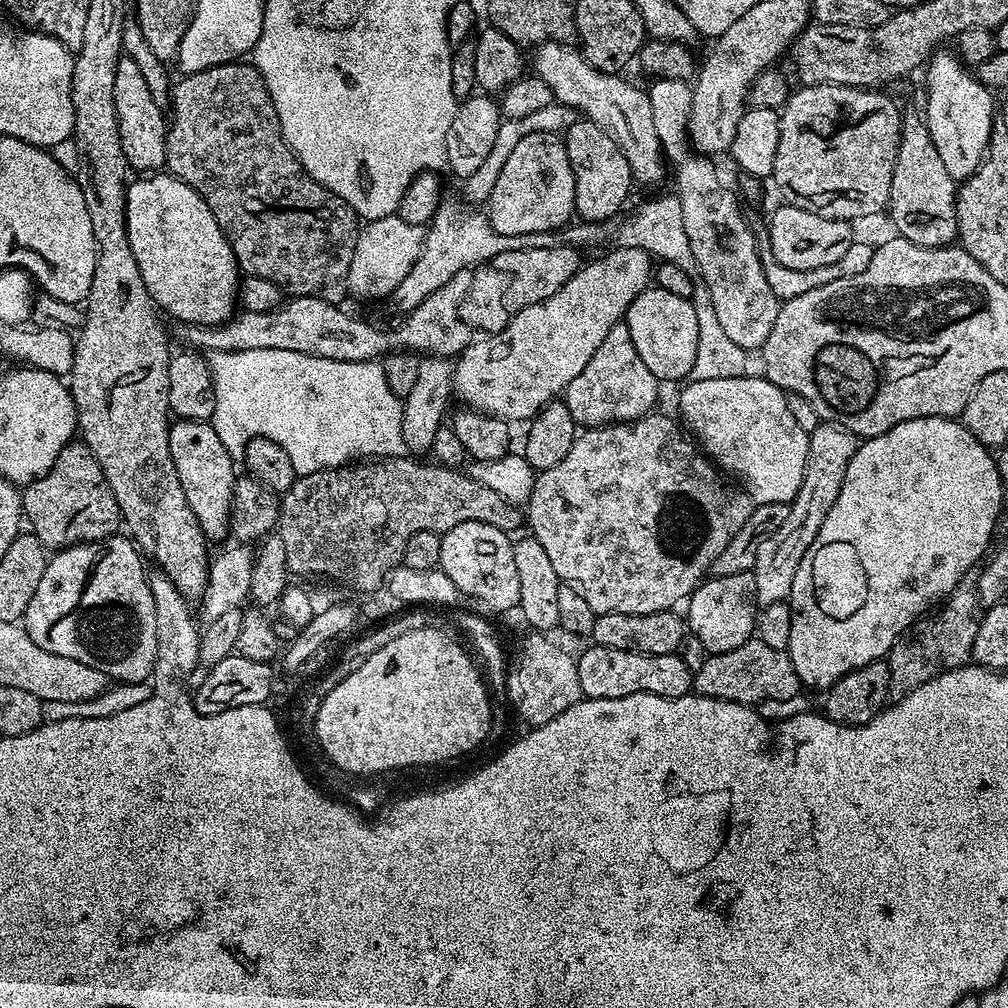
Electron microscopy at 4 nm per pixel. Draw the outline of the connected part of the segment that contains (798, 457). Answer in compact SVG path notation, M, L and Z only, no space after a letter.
M745 374L738 380L685 383L680 392L683 423L725 473L740 475L739 483L753 505L791 504L798 486L802 486L802 474L806 474L808 433L791 416L784 391L763 375L752 375Z

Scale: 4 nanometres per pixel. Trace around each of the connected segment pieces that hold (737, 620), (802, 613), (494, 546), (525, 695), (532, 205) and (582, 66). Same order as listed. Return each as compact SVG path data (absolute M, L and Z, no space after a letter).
M751 572L705 579L688 597L687 608L687 631L696 636L698 642L702 642L702 646L709 654L734 650L734 646L742 646L742 642L753 639L756 632L758 605L756 583Z
M946 416L914 418L910 422L902 422L886 430L886 434L867 437L850 458L846 466L846 478L842 482L842 490L838 490L838 498L834 501L834 506L830 506L830 514L826 514L826 522L822 522L822 530L818 530L818 538L814 538L810 550L806 550L798 566L798 574L794 574L794 586L790 597L792 625L786 651L794 662L794 670L798 674L801 685L805 689L827 690L846 674L875 660L884 660L898 637L917 623L927 613L924 612L927 608L935 609L960 585L960 581L971 573L968 571L972 567L975 569L981 563L982 557L989 551L988 543L992 540L992 531L994 533L997 531L998 521L1002 515L1000 507L1003 506L1004 500L1006 494L1002 490L1002 478L998 474L996 456L986 445L978 442L978 438L974 438L974 434L970 434L970 430L966 430L959 419Z
M462 522L454 530L443 533L442 558L440 571L458 586L461 597L469 596L488 608L497 608L504 612L507 608L515 609L520 602L518 594L518 570L514 566L514 543L509 533L498 530L486 522Z
M528 634L524 640L524 645L520 648L520 660L511 661L507 669L507 703L512 704L512 708L517 712L519 719L531 726L545 724L554 718L563 716L570 706L574 706L584 696L582 686L578 682L578 666L576 665L577 657L571 656L564 648L559 648L556 644L548 641L549 637L544 634Z
M550 132L526 134L526 138L514 146L506 166L502 166L498 183L486 201L486 215L494 230L507 236L555 232L573 219L575 210L574 170L563 139Z
M548 40L545 44L535 45L533 52L536 53L530 56L531 71L538 78L542 78L546 86L550 86L553 97L559 103L572 108L583 119L602 126L602 130L606 130L614 138L614 142L618 142L622 154L626 154L626 162L630 162L632 179L635 183L654 184L660 181L664 176L666 157L664 148L660 145L658 133L654 130L654 117L650 111L650 98L647 91L643 87L635 88L630 81L623 80L625 78L623 75L598 71L594 66L590 66L590 62L586 62L583 51L575 47L572 49L572 46L571 43L559 40Z

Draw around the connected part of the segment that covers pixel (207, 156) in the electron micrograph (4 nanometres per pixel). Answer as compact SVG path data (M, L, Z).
M233 62L219 64L208 68L205 72L189 72L179 77L181 80L171 85L170 88L170 123L167 125L168 137L166 138L166 154L164 163L167 171L177 176L186 186L190 186L210 206L218 226L224 231L224 236L232 244L232 252L236 255L236 262L241 273L266 278L266 282L274 282L274 286L280 288L281 293L289 297L309 296L310 298L322 298L326 302L339 305L340 299L348 296L348 275L350 274L350 262L354 258L354 246L358 242L358 234L362 227L361 221L350 205L342 202L338 194L326 190L302 166L302 162L292 152L291 146L280 135L280 123L274 110L274 102L264 85L264 79L255 63Z

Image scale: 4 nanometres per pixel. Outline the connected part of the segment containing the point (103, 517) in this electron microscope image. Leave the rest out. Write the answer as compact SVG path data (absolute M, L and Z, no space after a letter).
M83 442L67 444L58 454L54 466L44 476L31 480L22 492L23 519L33 536L43 542L49 550L73 548L75 544L93 544L95 540L107 540L109 536L117 535L122 528L120 507L102 474L102 466L98 466L98 458Z

